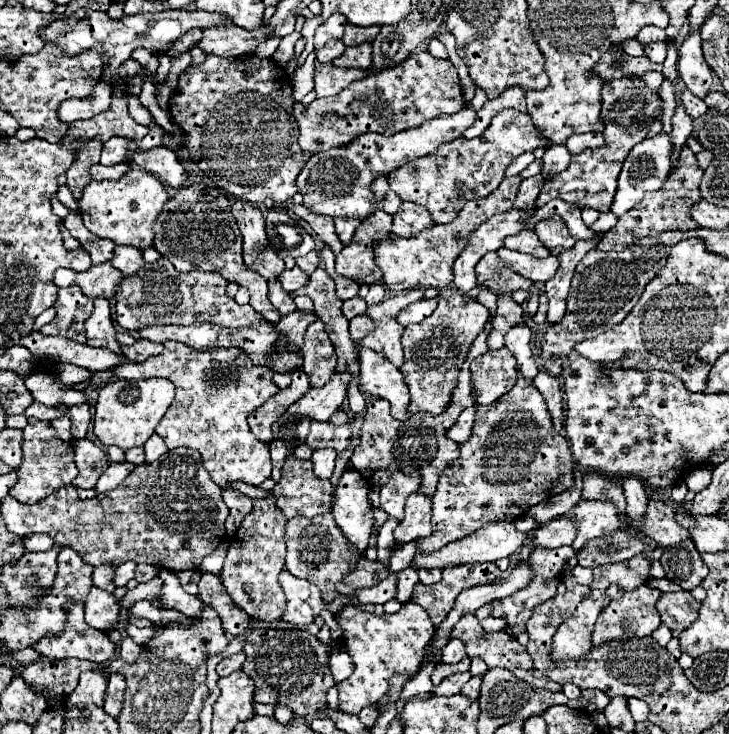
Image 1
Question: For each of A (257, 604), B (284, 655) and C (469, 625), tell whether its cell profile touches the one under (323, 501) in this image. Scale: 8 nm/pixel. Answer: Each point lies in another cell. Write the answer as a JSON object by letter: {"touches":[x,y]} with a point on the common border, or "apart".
{"A":{"touches":[278,506]},"B":"apart","C":"apart"}

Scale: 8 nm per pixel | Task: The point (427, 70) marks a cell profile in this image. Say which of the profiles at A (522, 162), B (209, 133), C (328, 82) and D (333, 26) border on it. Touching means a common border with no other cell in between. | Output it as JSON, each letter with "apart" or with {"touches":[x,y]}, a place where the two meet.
{"A":"apart","B":{"touches":[297,131]},"C":{"touches":[344,88]},"D":"apart"}

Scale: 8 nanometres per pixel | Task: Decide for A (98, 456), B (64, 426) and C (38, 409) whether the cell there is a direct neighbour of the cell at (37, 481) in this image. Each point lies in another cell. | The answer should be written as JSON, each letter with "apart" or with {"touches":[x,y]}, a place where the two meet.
{"A":{"touches":[74,463]},"B":{"touches":[57,435]},"C":{"touches":[38,419]}}

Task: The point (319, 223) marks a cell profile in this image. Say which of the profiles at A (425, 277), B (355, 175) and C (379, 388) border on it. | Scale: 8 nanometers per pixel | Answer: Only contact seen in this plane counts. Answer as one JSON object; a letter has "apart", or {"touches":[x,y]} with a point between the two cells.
{"A":"apart","B":{"touches":[316,213]},"C":"apart"}

